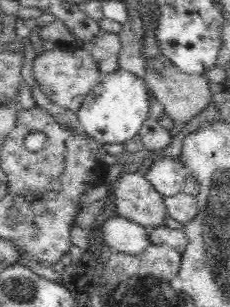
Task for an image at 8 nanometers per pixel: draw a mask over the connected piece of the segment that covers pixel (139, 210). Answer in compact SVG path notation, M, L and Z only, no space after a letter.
M122 173L116 181L114 199L118 205L118 217L124 217L142 227L164 225L166 197L162 197L152 183L140 173Z

